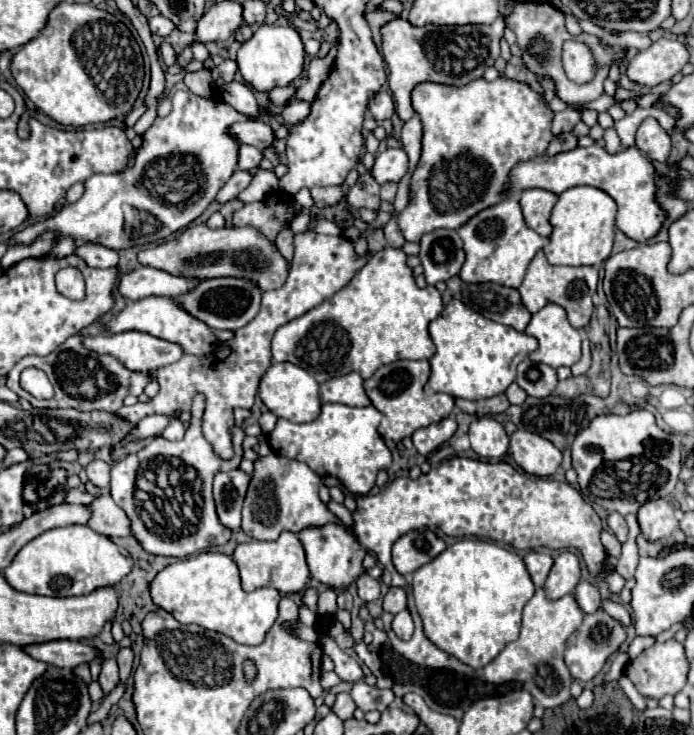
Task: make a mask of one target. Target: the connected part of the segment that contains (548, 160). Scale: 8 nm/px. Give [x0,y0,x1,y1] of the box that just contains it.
[508,143,666,243]

